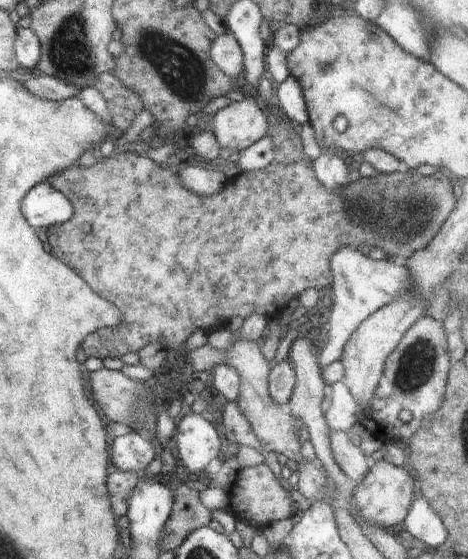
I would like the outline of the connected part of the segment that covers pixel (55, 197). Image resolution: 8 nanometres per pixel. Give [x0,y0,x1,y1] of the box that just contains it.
[22,179,72,229]

